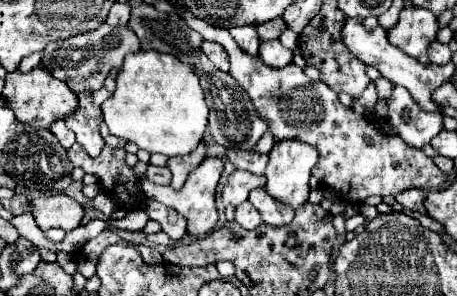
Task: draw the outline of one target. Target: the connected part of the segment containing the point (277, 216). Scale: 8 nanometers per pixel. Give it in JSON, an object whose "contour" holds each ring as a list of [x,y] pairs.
{"contour":[[[262,187],[254,189],[248,199],[250,199],[250,203],[262,213],[264,223],[268,223],[268,225],[272,225],[272,227],[286,225],[286,223],[290,223],[292,217],[294,217],[292,207],[284,207],[282,203],[276,203],[276,199],[272,199]]]}

